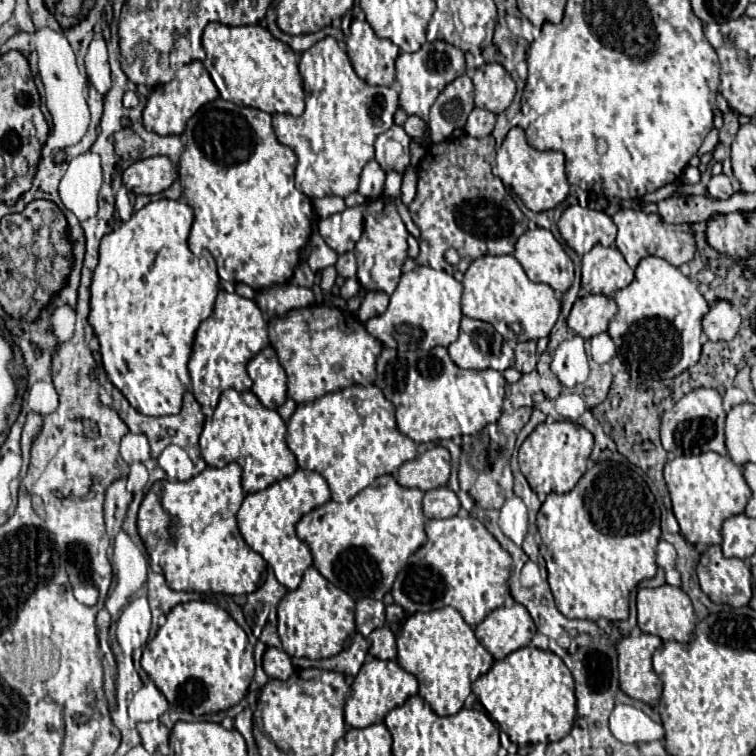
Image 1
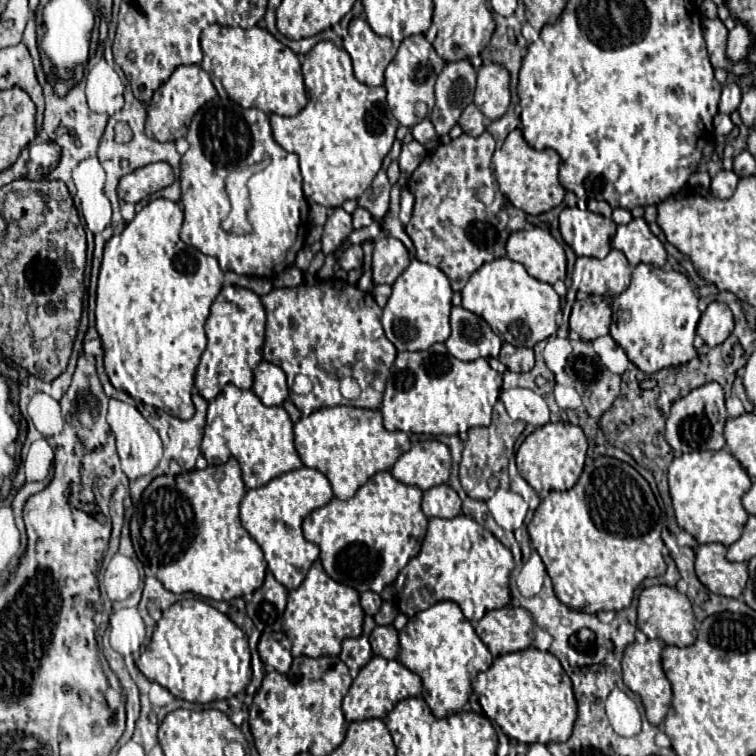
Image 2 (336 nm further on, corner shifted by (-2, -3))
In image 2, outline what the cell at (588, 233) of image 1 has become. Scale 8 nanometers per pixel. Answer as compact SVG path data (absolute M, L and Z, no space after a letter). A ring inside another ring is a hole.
M565 208L559 214L559 230L577 256L605 258L611 250L617 224L611 218L589 210Z

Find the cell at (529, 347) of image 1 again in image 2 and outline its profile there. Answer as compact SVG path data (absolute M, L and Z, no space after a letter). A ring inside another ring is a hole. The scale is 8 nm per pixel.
M503 344L499 360L511 370L511 372L529 372L535 364L533 350L531 348L515 348L511 344Z

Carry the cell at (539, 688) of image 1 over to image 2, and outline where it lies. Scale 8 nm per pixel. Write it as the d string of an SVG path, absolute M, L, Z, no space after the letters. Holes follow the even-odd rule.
M527 648L513 654L497 656L489 670L473 680L473 690L489 720L495 720L501 730L517 742L565 742L571 736L577 718L577 704L571 688L571 678L551 652Z

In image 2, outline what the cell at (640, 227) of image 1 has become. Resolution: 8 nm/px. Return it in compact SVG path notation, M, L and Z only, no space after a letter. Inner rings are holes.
M635 218L625 226L617 226L617 234L611 246L621 250L631 266L637 266L641 262L651 266L663 266L667 262L667 252L661 240L651 234L643 218Z

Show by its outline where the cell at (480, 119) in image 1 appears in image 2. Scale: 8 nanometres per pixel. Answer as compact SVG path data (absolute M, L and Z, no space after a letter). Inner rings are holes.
M469 104L469 106L461 112L459 126L461 126L463 132L469 134L469 136L481 136L481 134L485 132L487 120L485 120L485 116L479 112L479 108L477 108L475 104Z

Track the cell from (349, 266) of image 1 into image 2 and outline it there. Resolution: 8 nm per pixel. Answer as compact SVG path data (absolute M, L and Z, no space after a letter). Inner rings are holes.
M351 244L343 254L341 254L341 268L343 270L353 270L363 266L363 250L361 244Z

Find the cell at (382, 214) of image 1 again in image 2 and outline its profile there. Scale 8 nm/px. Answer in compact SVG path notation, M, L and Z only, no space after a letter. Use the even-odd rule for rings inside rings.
M383 236L373 246L373 282L393 284L409 264L409 252L401 240Z

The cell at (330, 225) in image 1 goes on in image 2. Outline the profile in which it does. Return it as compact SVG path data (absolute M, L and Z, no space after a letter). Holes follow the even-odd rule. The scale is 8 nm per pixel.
M335 208L335 212L327 218L327 222L325 222L325 226L323 226L323 240L321 240L321 244L323 244L323 254L331 254L337 246L337 242L341 244L347 236L351 234L351 214L347 214L343 208Z

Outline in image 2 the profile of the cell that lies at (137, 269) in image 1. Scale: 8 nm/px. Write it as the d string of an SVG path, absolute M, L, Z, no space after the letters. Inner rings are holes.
M157 198L149 202L137 216L125 226L119 236L107 242L99 284L97 284L97 332L105 350L105 370L111 384L117 390L127 392L143 404L155 406L177 418L191 418L195 406L191 402L191 388L195 368L207 346L203 324L209 316L209 308L223 286L223 272L215 258L201 254L197 248L187 246L179 238L183 224L183 210L177 202Z

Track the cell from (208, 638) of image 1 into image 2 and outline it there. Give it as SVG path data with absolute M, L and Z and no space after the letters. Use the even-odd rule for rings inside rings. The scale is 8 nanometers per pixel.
M196 598L184 599L181 602L175 602L171 608L163 610L163 616L157 622L157 628L153 632L149 646L137 660L137 668L151 682L159 682L163 688L167 688L175 698L197 702L197 704L223 700L245 690L245 686L251 682L248 637L233 620L229 620L217 608L209 606L209 603Z

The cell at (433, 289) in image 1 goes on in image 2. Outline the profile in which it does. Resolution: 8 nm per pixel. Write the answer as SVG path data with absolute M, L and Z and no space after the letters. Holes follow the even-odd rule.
M417 258L411 260L409 268L393 284L393 294L389 296L383 308L381 324L383 324L385 336L393 342L393 346L399 352L427 350L437 342L445 342L447 336L451 334L451 326L449 326L451 296L453 296L453 290L449 286L449 280L439 268L425 264Z

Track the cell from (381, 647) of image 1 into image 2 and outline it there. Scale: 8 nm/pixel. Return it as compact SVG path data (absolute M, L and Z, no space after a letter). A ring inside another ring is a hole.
M375 626L369 634L369 642L373 654L377 656L383 656L387 660L395 660L399 656L399 638L393 626Z

